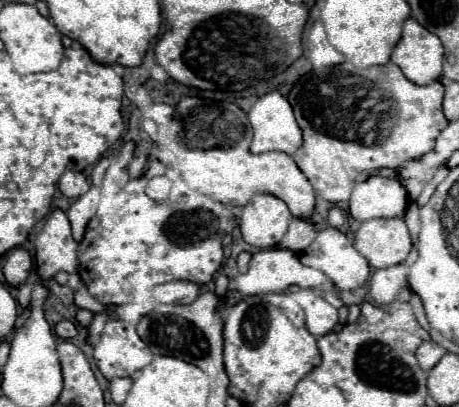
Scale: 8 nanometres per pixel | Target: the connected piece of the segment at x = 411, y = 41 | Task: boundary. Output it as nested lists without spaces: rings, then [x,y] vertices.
[[[407,19],[403,35],[391,53],[391,63],[399,65],[403,75],[415,85],[429,85],[441,77],[443,45],[415,19]]]

